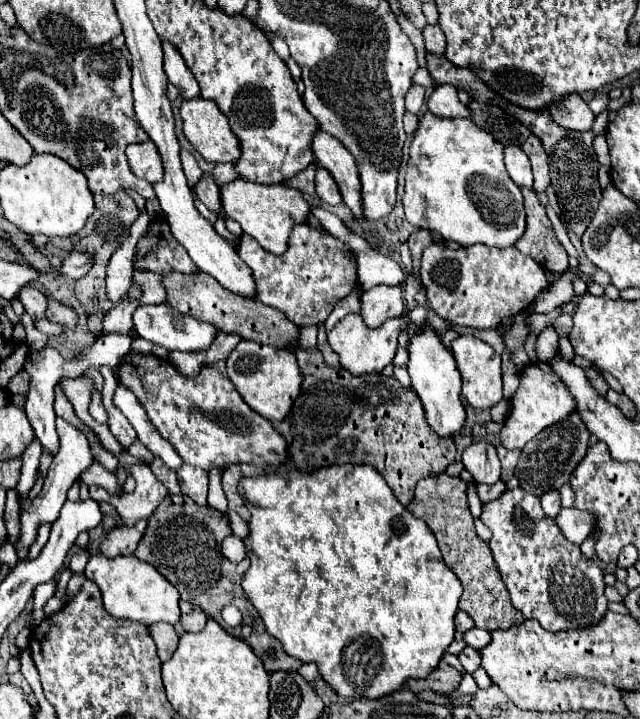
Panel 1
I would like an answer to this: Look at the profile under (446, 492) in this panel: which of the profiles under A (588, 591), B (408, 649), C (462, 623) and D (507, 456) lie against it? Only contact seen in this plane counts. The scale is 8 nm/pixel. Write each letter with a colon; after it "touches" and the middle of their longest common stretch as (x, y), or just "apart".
A: touches (504, 583)
B: touches (440, 552)
C: touches (468, 614)
D: apart

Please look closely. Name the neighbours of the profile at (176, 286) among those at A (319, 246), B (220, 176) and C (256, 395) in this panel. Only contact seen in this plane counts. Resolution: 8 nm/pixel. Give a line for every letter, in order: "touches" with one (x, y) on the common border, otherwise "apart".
A: touches (278, 310)
B: apart
C: touches (268, 344)

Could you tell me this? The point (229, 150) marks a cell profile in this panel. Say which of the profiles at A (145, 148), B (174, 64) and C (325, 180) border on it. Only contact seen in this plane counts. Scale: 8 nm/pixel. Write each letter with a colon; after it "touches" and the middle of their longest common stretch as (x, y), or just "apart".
A: apart
B: touches (191, 98)
C: apart

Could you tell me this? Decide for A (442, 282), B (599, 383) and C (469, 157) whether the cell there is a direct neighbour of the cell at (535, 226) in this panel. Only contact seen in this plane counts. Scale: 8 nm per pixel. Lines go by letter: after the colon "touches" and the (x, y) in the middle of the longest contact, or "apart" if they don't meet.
A: touches (529, 256)
B: apart
C: touches (525, 216)

